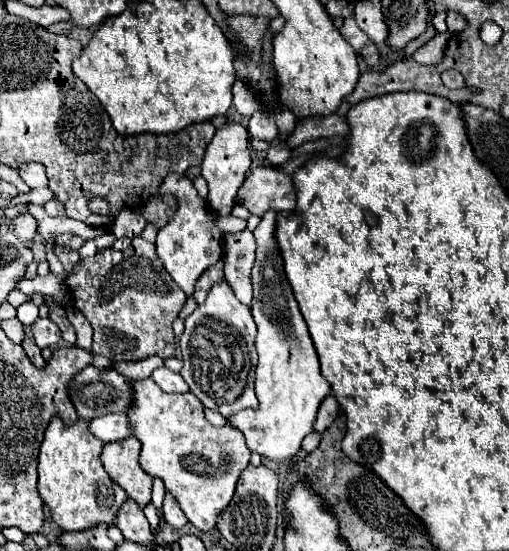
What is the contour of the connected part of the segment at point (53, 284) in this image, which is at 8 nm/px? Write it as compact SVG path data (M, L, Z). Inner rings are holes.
M50 271L44 277L36 275L34 279L22 279L16 287L20 291L24 291L24 293L42 293L44 299L52 299L52 301L56 301L60 305L62 303L62 293L66 289L66 283Z

